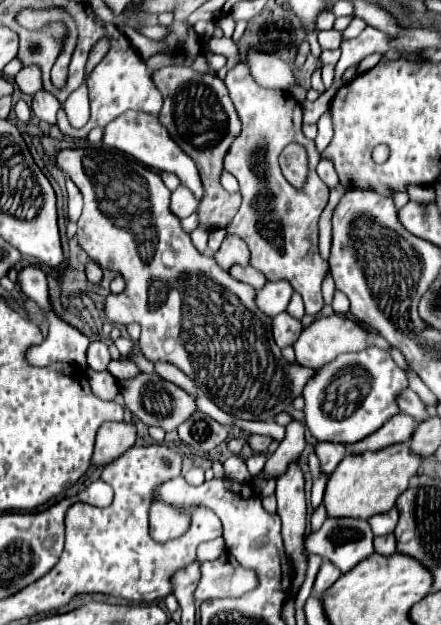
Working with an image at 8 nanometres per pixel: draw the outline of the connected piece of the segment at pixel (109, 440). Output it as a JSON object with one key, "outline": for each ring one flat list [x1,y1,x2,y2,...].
{"outline":[[107,422,97,432,95,452,91,456,93,466,107,466,121,454,125,454,137,440,137,432,133,424,127,422]]}

